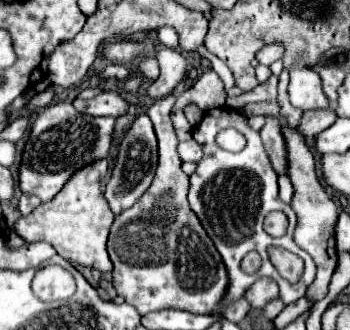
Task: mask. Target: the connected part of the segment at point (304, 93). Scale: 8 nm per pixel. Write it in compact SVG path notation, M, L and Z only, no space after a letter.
M296 60L290 68L290 84L288 94L292 106L300 110L314 110L314 108L328 108L328 98L322 92L320 76L310 70L308 64Z

